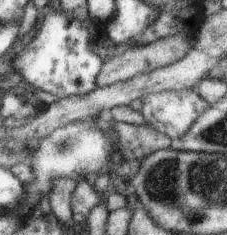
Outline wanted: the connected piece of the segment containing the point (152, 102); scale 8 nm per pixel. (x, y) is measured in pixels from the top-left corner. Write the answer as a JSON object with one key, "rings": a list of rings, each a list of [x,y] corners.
{"rings":[[[195,89],[149,93],[140,97],[145,122],[177,142],[209,107]]]}

